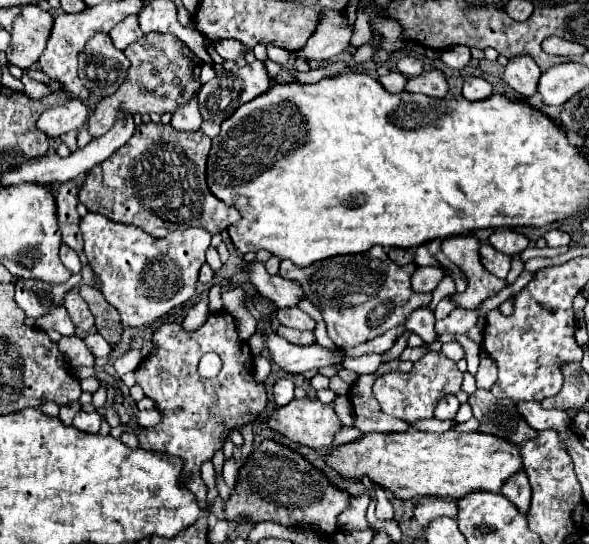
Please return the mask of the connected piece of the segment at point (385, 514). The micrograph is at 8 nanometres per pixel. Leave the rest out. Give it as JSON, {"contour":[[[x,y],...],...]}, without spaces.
{"contour":[[[374,484],[374,492],[376,492],[376,502],[378,502],[378,504],[376,504],[376,518],[380,518],[380,520],[390,520],[390,518],[394,516],[394,510],[392,510],[392,504],[390,504],[390,500],[388,500],[386,490]]]}

